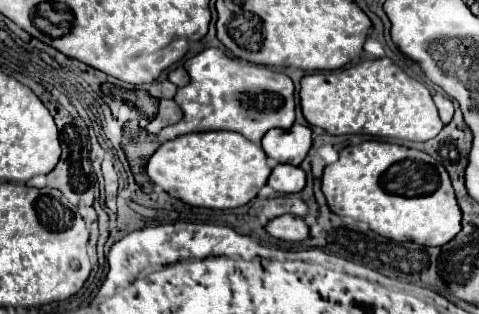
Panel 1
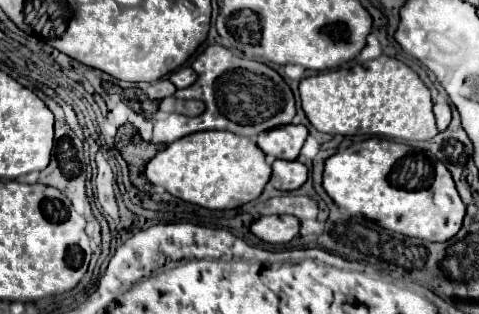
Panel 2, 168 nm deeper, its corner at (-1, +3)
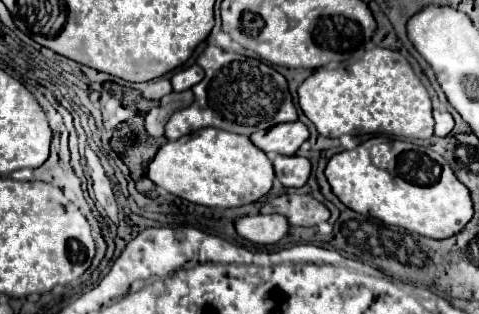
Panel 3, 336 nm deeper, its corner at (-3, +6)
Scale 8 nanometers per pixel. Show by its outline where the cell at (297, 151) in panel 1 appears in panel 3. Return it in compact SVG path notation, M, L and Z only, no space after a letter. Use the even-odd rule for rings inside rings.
M303 122L277 124L269 130L269 134L261 130L251 136L253 144L261 148L271 161L279 155L294 155L307 138L309 138L309 130Z

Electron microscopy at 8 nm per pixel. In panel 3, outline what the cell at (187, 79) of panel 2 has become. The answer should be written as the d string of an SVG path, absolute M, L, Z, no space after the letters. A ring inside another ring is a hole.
M193 64L189 68L181 68L177 70L173 76L171 76L171 84L173 84L173 90L175 92L183 92L183 90L189 90L193 88L197 82L203 80L203 70Z

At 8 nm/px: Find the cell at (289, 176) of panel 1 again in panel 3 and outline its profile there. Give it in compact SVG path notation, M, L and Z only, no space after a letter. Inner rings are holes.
M277 156L275 162L275 176L283 186L303 186L309 178L311 164L307 158L301 156Z

